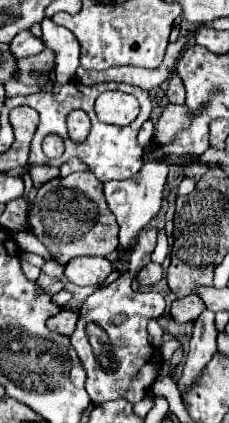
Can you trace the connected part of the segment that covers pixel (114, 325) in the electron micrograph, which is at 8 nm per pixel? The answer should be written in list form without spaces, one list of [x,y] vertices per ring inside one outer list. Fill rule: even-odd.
[[[144,229],[128,257],[126,271],[108,287],[98,287],[90,297],[86,297],[80,307],[80,323],[76,323],[76,331],[70,335],[70,343],[82,359],[82,367],[86,371],[86,391],[96,405],[112,399],[136,403],[156,381],[156,367],[162,357],[148,343],[146,323],[148,319],[164,313],[166,301],[156,291],[134,291],[130,287],[132,277],[140,271],[140,267],[150,263],[150,255],[156,247],[156,231],[158,229]],[[90,323],[98,325],[94,331],[98,335],[98,345],[90,343]]]

